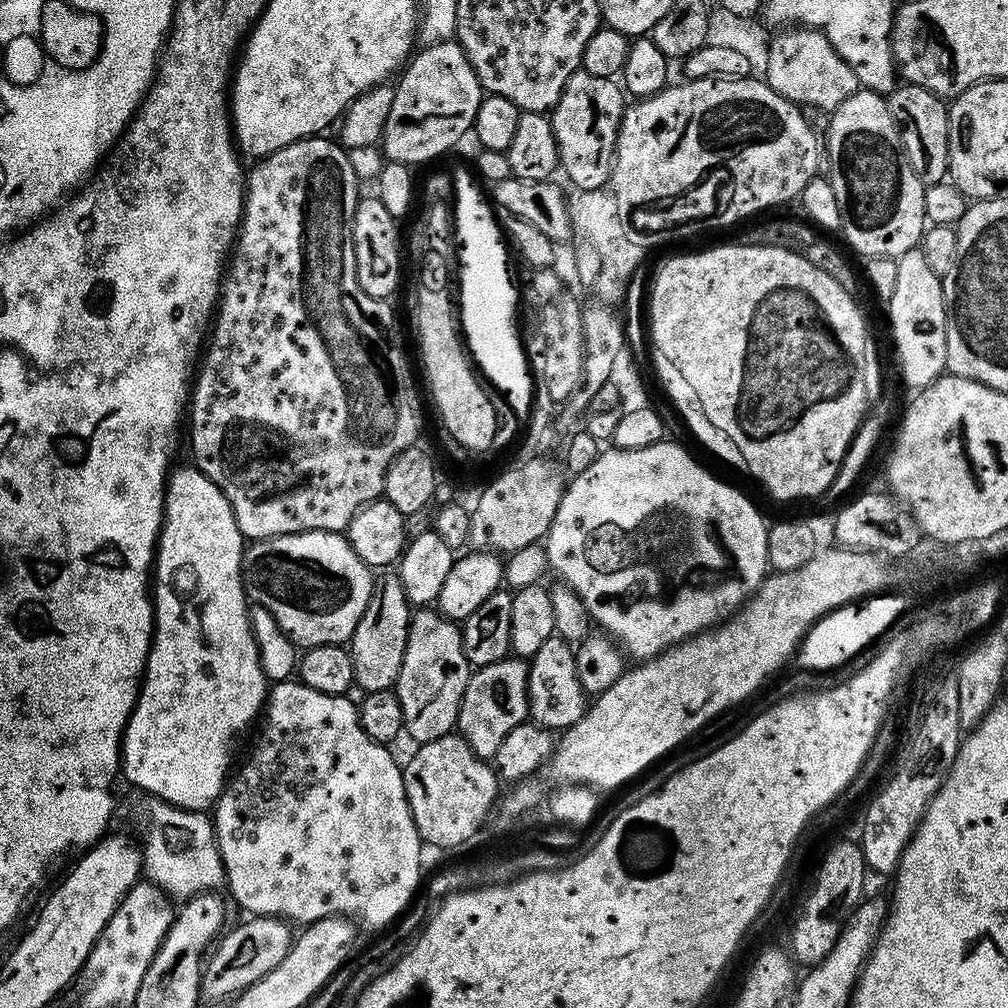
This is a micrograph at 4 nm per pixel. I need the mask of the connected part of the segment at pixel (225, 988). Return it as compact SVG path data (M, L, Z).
M261 917L248 918L241 928L234 929L228 937L225 935L215 945L216 953L214 948L203 965L200 977L203 999L205 1001L224 1000L227 996L235 998L250 986L254 986L254 982L262 982L262 978L266 978L270 970L282 966L286 954L290 954L294 943L294 932L291 930L293 931L279 918Z

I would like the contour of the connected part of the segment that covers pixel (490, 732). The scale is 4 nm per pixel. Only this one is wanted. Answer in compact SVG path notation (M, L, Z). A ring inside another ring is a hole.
M509 658L473 671L460 707L458 732L480 759L495 761L506 734L529 719L528 669L523 659Z

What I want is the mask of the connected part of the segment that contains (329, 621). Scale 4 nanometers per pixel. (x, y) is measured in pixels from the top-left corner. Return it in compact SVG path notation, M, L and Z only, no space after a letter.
M303 532L249 543L244 549L240 573L249 601L264 607L300 650L347 645L358 630L358 622L362 622L362 614L366 614L370 606L374 591L373 569L358 558L347 535L339 532Z

